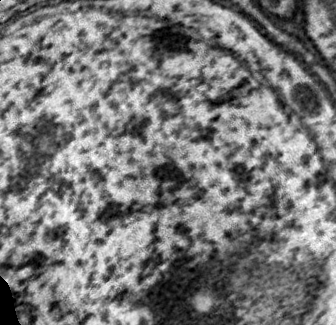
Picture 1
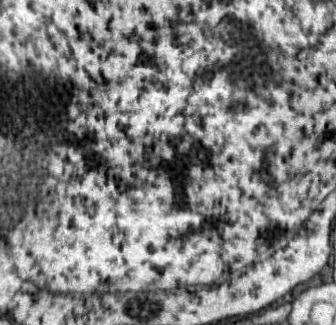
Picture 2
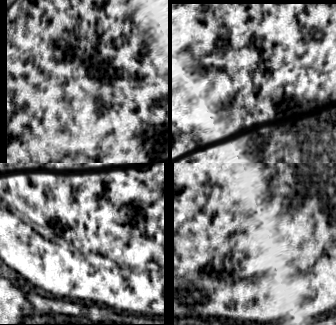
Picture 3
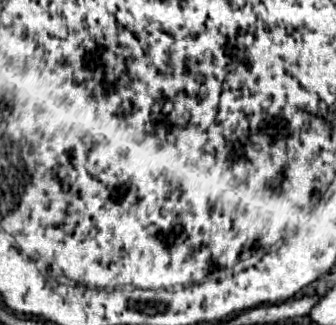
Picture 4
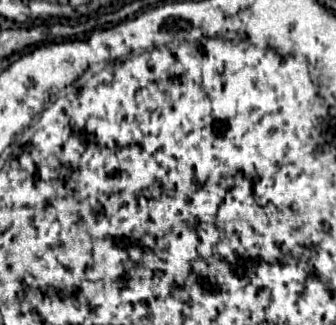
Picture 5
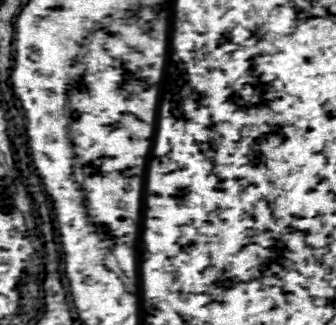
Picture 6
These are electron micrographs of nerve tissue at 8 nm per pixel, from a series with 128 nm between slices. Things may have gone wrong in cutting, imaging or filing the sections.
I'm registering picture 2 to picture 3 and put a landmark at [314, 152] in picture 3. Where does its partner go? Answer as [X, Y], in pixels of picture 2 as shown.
[26, 162]

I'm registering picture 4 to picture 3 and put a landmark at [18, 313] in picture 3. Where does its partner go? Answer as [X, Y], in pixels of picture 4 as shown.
[313, 320]

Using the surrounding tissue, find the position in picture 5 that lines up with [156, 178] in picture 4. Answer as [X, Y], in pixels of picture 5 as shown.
[184, 142]

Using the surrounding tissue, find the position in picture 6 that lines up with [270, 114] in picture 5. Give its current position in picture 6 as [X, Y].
[143, 59]

